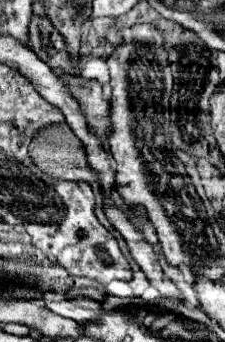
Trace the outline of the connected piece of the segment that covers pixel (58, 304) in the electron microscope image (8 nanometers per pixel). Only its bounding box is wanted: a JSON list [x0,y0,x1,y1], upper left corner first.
[42,292,100,326]

